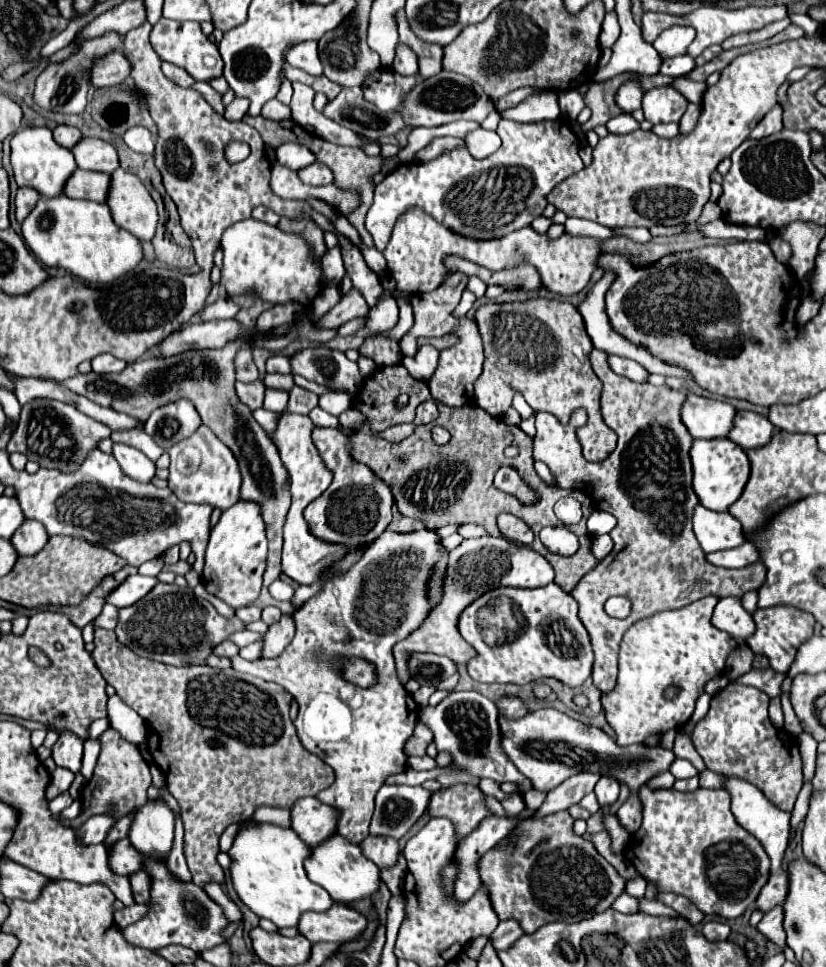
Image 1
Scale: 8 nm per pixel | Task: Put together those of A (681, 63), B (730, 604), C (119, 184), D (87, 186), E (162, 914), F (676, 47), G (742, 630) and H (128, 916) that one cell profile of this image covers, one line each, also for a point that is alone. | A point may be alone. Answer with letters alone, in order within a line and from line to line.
A
B G
C
D
E
F
H

